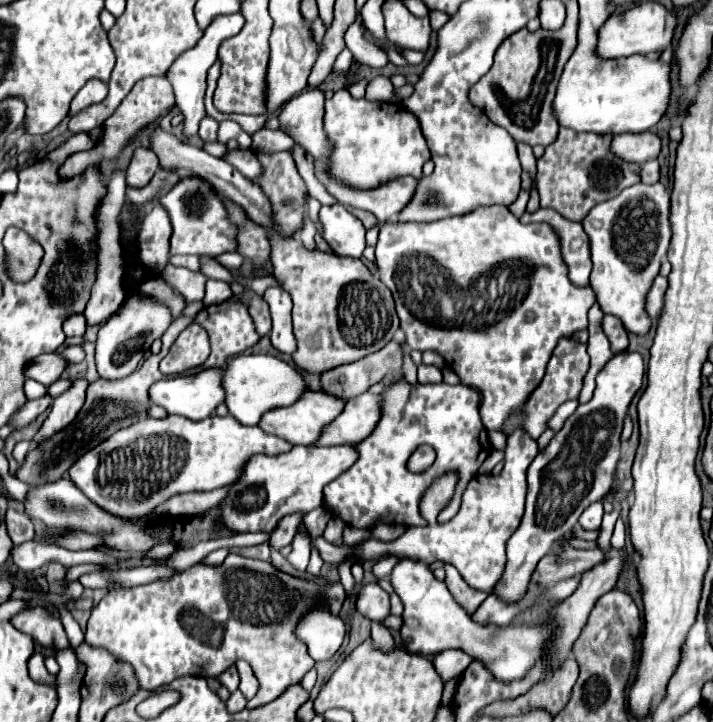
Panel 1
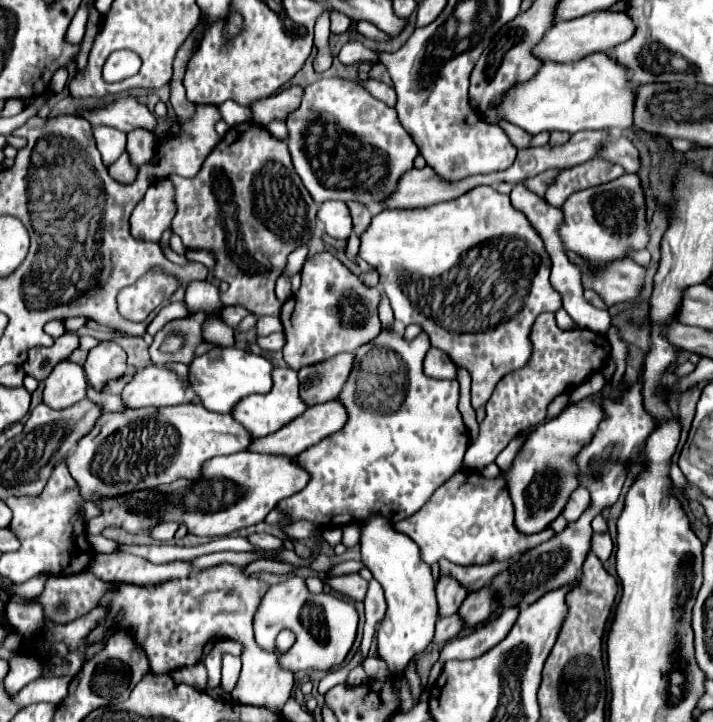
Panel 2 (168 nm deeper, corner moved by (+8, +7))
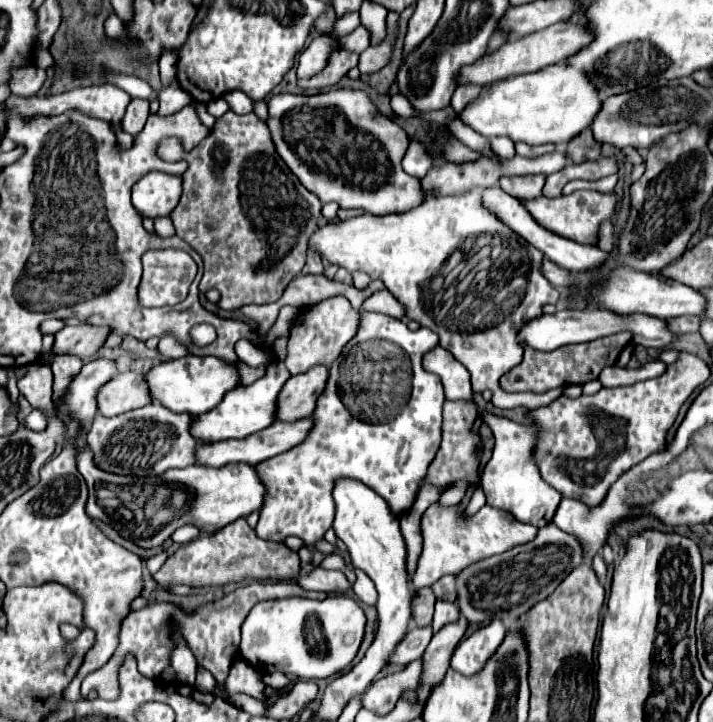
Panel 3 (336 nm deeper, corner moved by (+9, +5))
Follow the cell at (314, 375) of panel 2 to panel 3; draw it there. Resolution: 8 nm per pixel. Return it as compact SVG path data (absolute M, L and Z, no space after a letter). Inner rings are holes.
M315 365L307 373L291 377L283 385L283 391L279 391L279 407L275 409L277 421L295 421L307 415L311 417L315 401L325 389L327 375L329 367Z

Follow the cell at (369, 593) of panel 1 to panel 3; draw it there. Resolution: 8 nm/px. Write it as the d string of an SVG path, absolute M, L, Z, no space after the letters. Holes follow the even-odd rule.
M315 567L309 573L301 573L297 577L297 583L303 589L313 589L313 591L325 591L325 593L343 593L349 589L349 581L345 579L343 571L329 571L323 567Z

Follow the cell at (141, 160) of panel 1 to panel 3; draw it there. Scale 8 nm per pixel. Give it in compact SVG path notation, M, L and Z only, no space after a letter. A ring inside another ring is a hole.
M131 99L129 107L125 111L125 117L121 121L121 127L123 127L123 131L127 131L131 135L137 135L143 129L147 117L149 117L149 101Z

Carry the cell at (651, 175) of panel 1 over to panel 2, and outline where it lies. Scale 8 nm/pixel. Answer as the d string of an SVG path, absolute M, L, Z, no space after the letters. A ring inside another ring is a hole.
M616 137L608 145L604 145L600 157L620 163L628 173L638 173L640 169L640 153L634 147L634 143L626 137Z

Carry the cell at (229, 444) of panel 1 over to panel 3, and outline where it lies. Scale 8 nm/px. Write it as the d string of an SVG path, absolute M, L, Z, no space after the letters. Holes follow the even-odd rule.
M149 403L111 419L97 413L93 427L87 433L87 443L95 455L97 467L103 471L119 475L161 475L171 467L187 467L195 463L195 447L203 441L191 437L189 425L189 413L173 413L159 403Z

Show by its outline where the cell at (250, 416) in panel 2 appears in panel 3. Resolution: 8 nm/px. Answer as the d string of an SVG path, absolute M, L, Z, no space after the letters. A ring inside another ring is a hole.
M275 361L267 367L265 377L257 379L253 385L247 387L235 387L235 391L227 391L223 395L223 403L215 407L215 411L207 411L203 415L195 415L191 419L191 435L201 441L223 441L223 439L243 439L251 433L257 433L265 427L269 427L275 421L275 407L277 407L277 395L283 387L283 383L289 379L289 371L281 361Z

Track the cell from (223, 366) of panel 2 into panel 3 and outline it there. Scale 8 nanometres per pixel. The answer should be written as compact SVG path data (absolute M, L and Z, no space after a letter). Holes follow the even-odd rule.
M181 357L175 361L163 361L153 367L147 375L147 389L151 391L153 403L159 403L175 413L191 413L199 415L203 411L211 411L219 405L223 395L239 385L237 369L215 357Z

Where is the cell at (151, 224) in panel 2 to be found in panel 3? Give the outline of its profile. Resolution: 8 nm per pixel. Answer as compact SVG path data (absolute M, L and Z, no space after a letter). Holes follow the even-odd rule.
M149 171L133 187L133 205L141 215L151 219L169 215L181 197L181 175Z

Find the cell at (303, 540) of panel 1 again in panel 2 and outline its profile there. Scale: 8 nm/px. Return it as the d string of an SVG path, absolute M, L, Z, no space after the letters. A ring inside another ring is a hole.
M290 577L288 581L274 585L254 617L254 637L262 649L274 647L274 639L280 629L290 629L296 635L296 643L292 645L292 649L284 657L280 657L280 663L292 671L328 671L330 667L340 665L354 643L356 627L358 613L352 603L346 603L344 599L340 601L332 593L310 593L304 577Z

